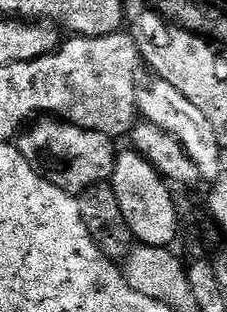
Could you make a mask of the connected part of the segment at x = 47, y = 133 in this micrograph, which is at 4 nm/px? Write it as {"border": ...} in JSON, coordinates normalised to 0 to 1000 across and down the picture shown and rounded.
{"border":[[[247,378],[163,381],[79,436],[79,471],[97,497],[167,519],[233,590],[322,622],[379,619],[405,599],[471,593],[489,580],[520,497],[520,474],[493,462],[507,462],[498,439]]]}

